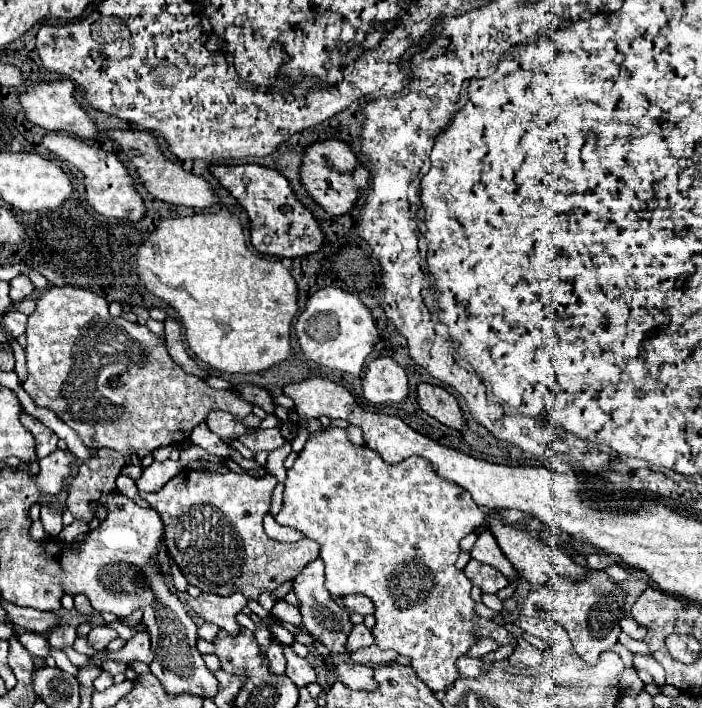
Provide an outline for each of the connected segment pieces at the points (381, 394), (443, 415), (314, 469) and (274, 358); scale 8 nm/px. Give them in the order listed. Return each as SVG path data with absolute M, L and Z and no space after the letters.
M381 357L367 365L363 379L363 397L371 403L401 403L409 395L409 381L403 367L391 359Z
M421 383L417 387L417 401L425 413L435 417L443 425L453 429L463 429L465 419L459 401L447 389L431 383Z
M329 427L309 437L293 467L287 471L283 509L275 517L279 525L287 525L305 533L321 547L325 563L325 587L331 595L343 597L349 593L363 593L375 605L373 637L381 649L393 649L399 655L411 657L411 667L419 679L431 689L447 689L457 677L455 661L473 645L473 637L493 637L499 645L515 643L513 635L495 621L483 619L475 613L471 599L471 581L455 567L459 557L459 541L483 525L487 509L475 505L471 495L459 487L443 481L423 457L407 457L401 463L387 463L379 453L365 445L353 445L347 429Z
M203 209L199 213L193 213L189 217L181 217L181 219L165 219L159 223L159 227L149 235L149 239L139 247L137 251L137 269L139 269L139 277L143 279L145 287L159 299L163 299L165 303L169 303L171 307L177 309L179 317L185 323L185 339L191 347L191 351L207 365L219 369L219 371L227 371L227 373L257 373L257 371L265 371L273 365L279 365L281 361L285 361L291 355L291 325L293 325L293 317L299 309L297 301L299 301L299 287L295 283L295 279L291 277L291 273L283 267L283 263L279 259L271 259L265 257L261 253L255 251L255 247L249 243L247 239L247 231L243 229L241 221L237 217L233 217L229 211L217 211L217 209Z

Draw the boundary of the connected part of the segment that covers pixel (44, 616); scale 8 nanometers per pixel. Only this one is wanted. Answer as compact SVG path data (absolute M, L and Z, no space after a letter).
M1 599L3 609L7 611L7 617L11 623L25 627L27 631L35 631L35 633L47 633L51 631L57 623L59 623L59 615L57 613L45 613L45 611L37 611L37 609L27 609L27 607L15 607L7 601Z

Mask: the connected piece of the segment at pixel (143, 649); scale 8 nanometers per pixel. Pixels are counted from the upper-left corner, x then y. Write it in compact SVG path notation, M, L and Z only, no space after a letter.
M141 631L137 633L133 639L129 639L125 643L123 649L119 651L103 651L103 653L97 653L91 661L101 668L103 661L121 661L121 663L129 663L129 661L143 661L143 663L151 663L153 661L153 653L151 653L151 647L149 647L149 633L147 631Z

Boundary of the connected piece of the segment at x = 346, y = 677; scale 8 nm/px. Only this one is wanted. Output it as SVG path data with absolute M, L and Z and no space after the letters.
M343 661L343 663L337 663L335 665L335 675L349 689L375 689L373 667Z

